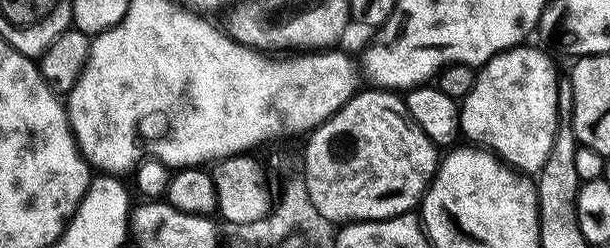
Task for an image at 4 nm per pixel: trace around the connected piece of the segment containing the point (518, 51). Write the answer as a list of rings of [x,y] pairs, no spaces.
[[[528,45],[510,47],[509,50],[494,55],[490,62],[485,65],[485,69],[478,72],[473,89],[469,89],[469,93],[462,99],[459,108],[459,129],[462,138],[471,145],[485,145],[487,151],[498,156],[498,158],[506,163],[508,167],[518,169],[523,173],[534,172],[536,169],[542,167],[543,161],[549,157],[552,138],[555,136],[557,129],[559,128],[559,80],[561,78],[560,72],[557,73],[551,71],[551,59],[549,56],[542,55],[542,53],[535,47],[527,46]]]

